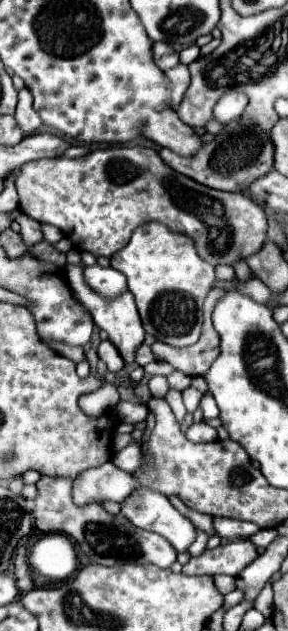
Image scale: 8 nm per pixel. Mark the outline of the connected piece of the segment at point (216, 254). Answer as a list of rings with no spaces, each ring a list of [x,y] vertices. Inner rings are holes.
[[[108,147],[88,153],[88,157],[68,159],[38,159],[28,161],[20,167],[16,177],[16,191],[20,195],[20,209],[38,223],[48,223],[58,227],[66,239],[72,241],[74,249],[88,251],[94,257],[112,257],[122,247],[128,245],[130,235],[136,227],[158,221],[168,225],[172,231],[188,235],[196,241],[198,255],[212,265],[228,263],[236,259],[246,259],[254,255],[266,241],[266,217],[254,201],[244,193],[226,193],[218,189],[204,187],[190,177],[184,177],[170,169],[150,147]]]

